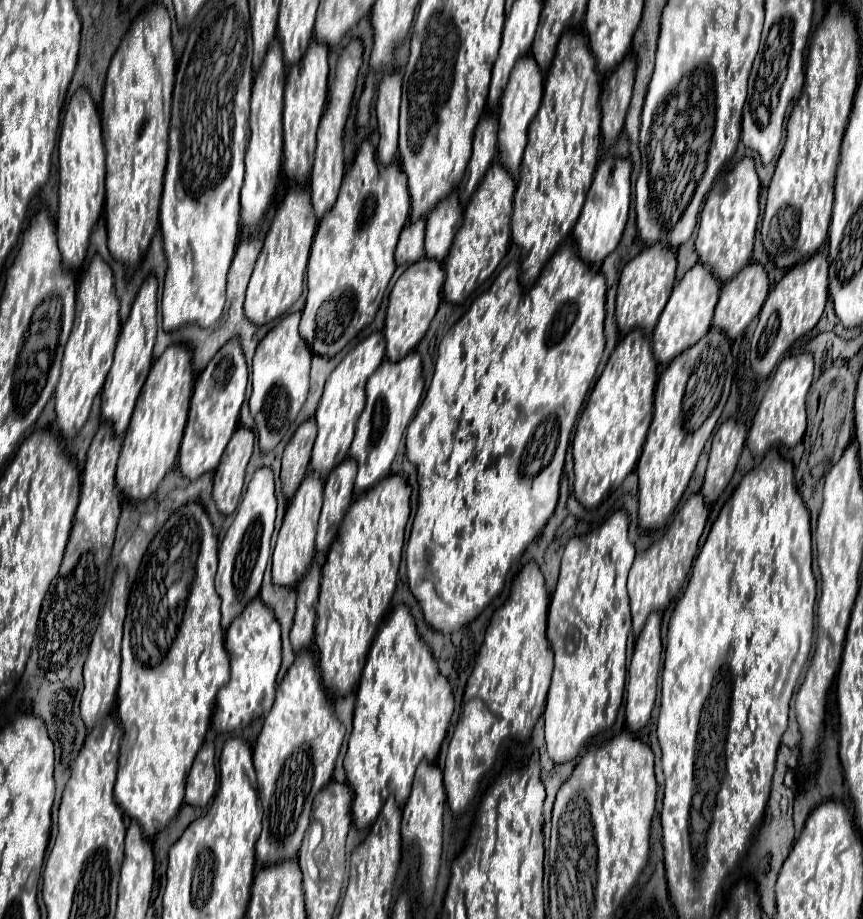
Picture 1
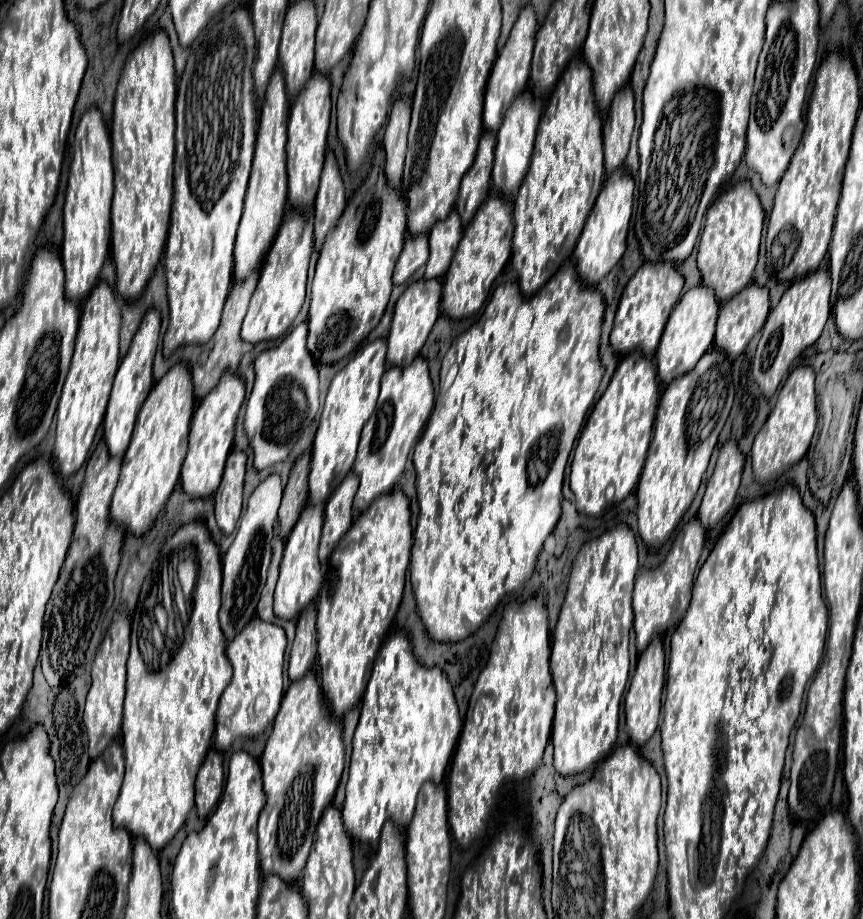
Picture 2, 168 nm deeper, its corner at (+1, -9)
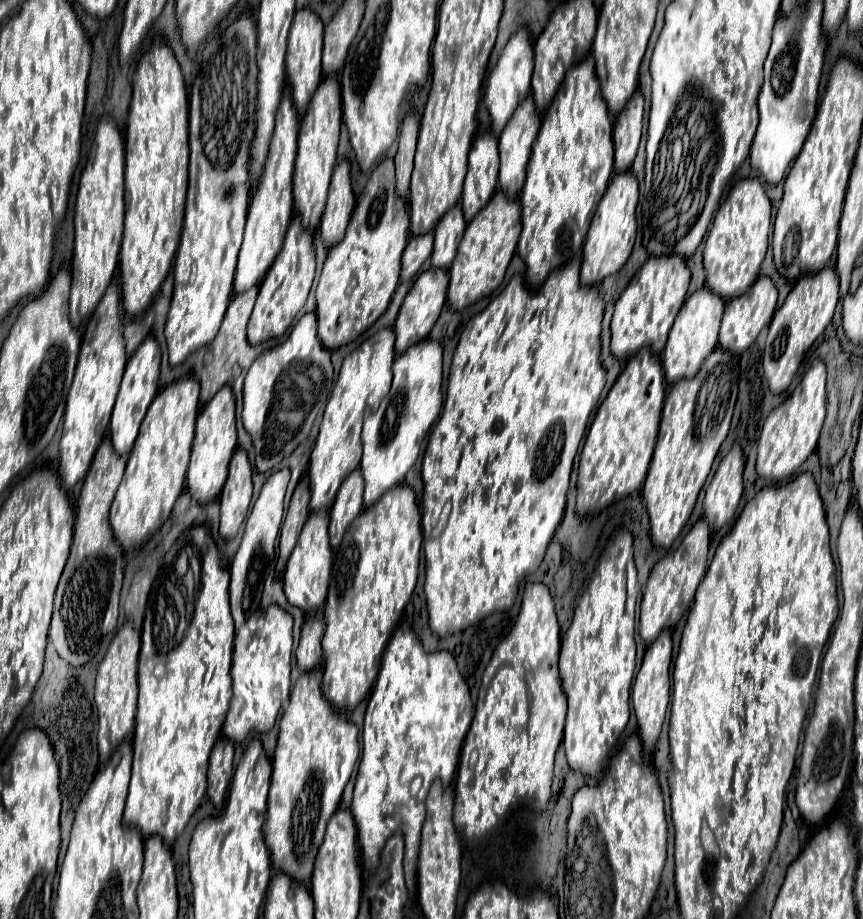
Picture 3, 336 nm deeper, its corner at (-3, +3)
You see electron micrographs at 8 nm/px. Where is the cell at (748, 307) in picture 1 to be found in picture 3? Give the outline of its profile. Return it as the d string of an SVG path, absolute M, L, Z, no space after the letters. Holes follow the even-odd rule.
M758 276L758 280L750 286L748 292L732 298L726 304L722 326L720 326L720 338L718 338L720 348L730 350L734 354L742 354L756 340L758 332L770 324L774 308L776 308L776 300L778 300L778 292L768 276Z

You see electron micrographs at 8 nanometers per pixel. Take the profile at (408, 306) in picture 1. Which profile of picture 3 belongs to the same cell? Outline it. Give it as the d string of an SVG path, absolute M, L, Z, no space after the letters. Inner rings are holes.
M434 268L434 270L426 270L422 272L414 286L410 288L410 292L406 294L400 314L396 318L394 324L394 332L396 332L396 352L402 354L406 348L410 348L412 344L424 340L428 336L428 332L432 330L432 326L436 324L440 310L446 302L446 288L448 288L448 274L442 268Z

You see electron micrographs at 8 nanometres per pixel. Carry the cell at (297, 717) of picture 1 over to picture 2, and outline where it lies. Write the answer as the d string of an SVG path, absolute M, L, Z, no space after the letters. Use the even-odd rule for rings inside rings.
M314 674L292 682L284 694L260 766L266 792L266 806L258 822L260 868L264 876L278 874L284 882L298 882L314 844L320 816L332 804L344 770L342 726L324 706Z

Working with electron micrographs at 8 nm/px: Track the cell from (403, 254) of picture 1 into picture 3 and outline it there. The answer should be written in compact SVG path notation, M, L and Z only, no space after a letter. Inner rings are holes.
M432 232L410 238L410 242L402 254L402 274L400 274L402 282L406 282L418 274L424 260L432 254L432 242L434 242Z

